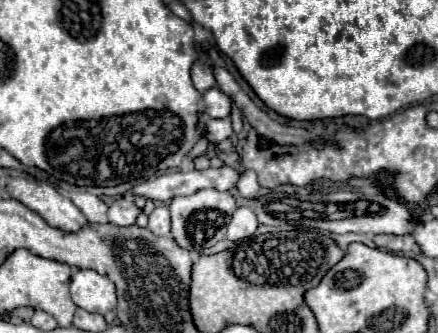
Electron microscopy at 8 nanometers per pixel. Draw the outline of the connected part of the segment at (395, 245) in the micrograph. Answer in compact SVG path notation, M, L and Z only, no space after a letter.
M379 234L373 238L377 248L381 250L389 250L389 252L399 252L403 248L403 238L401 236L385 236L385 234Z

